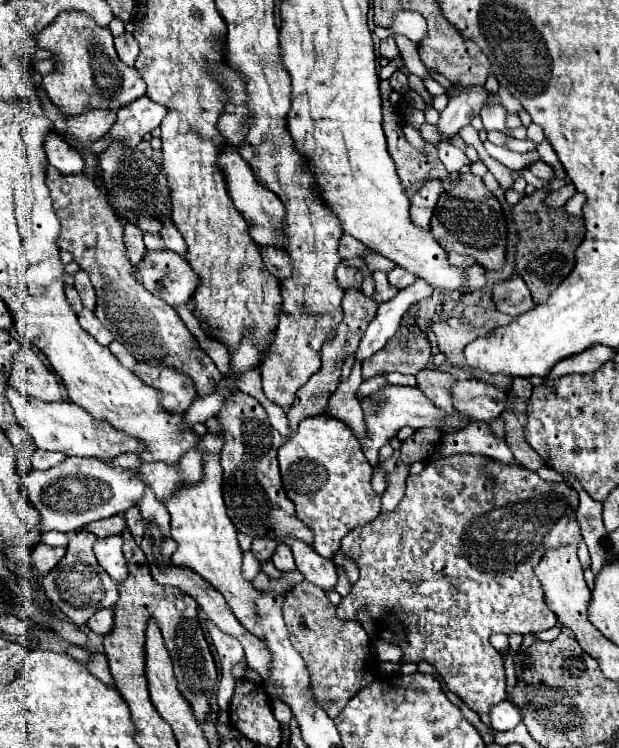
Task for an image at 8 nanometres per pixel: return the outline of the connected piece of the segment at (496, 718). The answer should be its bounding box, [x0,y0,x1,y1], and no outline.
[489,700,521,732]

